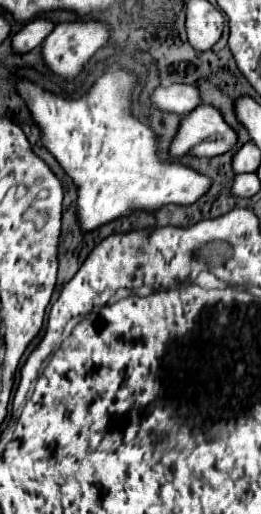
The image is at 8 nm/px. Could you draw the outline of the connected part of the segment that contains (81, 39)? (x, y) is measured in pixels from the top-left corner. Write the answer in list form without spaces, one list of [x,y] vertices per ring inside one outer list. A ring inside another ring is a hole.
[[[71,21],[71,23],[59,23],[53,33],[43,41],[43,59],[45,63],[61,77],[73,79],[81,73],[83,65],[89,61],[89,57],[107,43],[109,39],[109,31],[111,27],[107,23],[101,21]]]

